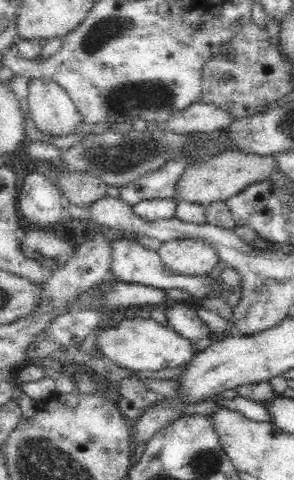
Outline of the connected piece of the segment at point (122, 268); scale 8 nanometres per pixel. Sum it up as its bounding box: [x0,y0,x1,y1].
[108,237,223,300]

